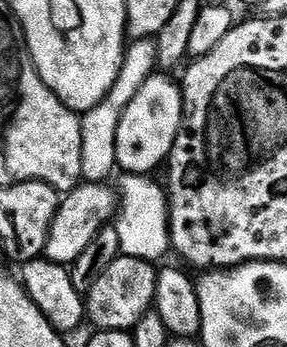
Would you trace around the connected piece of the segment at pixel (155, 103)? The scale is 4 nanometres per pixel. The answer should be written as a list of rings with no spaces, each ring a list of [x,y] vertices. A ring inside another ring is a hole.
[[[152,74],[125,106],[116,130],[115,163],[127,174],[151,174],[171,155],[183,127],[183,93],[167,74]]]

